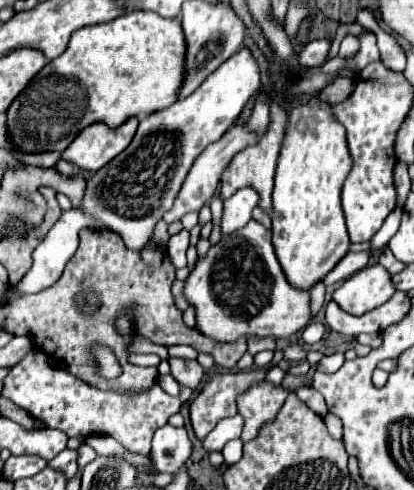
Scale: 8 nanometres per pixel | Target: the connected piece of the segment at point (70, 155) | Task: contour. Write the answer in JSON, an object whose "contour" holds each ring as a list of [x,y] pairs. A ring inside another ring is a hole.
{"contour":[[[130,117],[116,129],[108,127],[106,123],[94,123],[78,133],[78,139],[70,143],[62,157],[86,171],[98,171],[130,145],[136,127],[136,117]]]}

